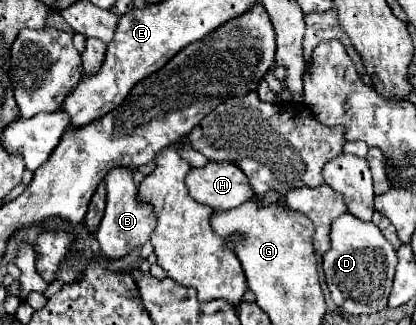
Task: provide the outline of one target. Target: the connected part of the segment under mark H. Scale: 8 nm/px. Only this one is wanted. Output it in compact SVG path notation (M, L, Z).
M210 161L204 167L192 167L186 175L186 187L198 203L212 209L234 209L254 195L244 173L226 161Z

